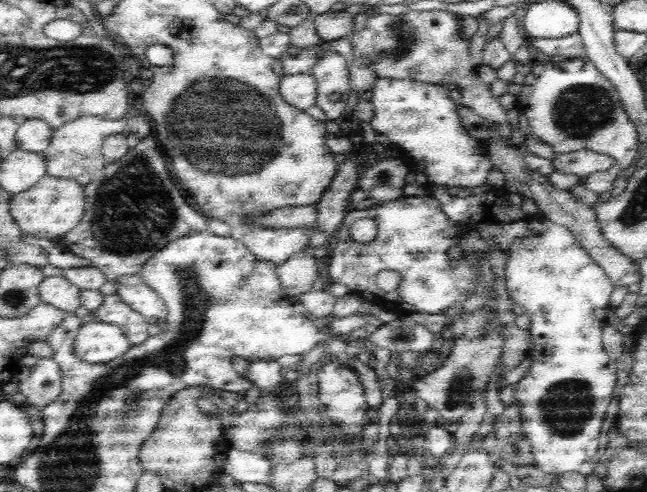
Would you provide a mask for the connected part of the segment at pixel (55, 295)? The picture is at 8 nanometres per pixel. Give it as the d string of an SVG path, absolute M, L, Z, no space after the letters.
M46 277L39 286L40 300L44 304L58 308L65 313L75 313L82 308L80 288L70 282L68 277Z

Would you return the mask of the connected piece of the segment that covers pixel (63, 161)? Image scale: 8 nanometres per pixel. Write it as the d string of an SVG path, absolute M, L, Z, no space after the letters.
M82 116L72 120L64 127L58 128L52 135L49 148L44 152L48 176L56 176L76 180L82 187L101 179L107 160L103 158L104 142L112 135L126 132L128 122L121 120L105 120L98 116Z

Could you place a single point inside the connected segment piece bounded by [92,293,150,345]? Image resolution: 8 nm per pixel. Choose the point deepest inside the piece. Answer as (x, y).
(114, 310)

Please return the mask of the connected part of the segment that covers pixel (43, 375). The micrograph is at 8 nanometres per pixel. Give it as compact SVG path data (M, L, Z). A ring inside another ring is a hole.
M52 357L38 358L35 365L30 369L28 378L23 382L18 382L21 397L26 400L24 405L35 408L36 410L44 409L53 400L58 398L58 395L61 393L61 382L61 372L56 361Z

